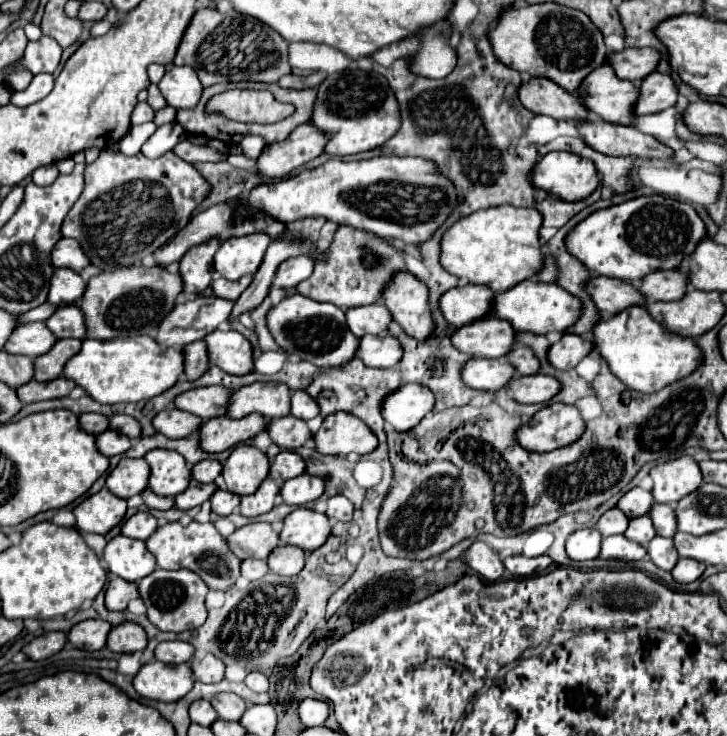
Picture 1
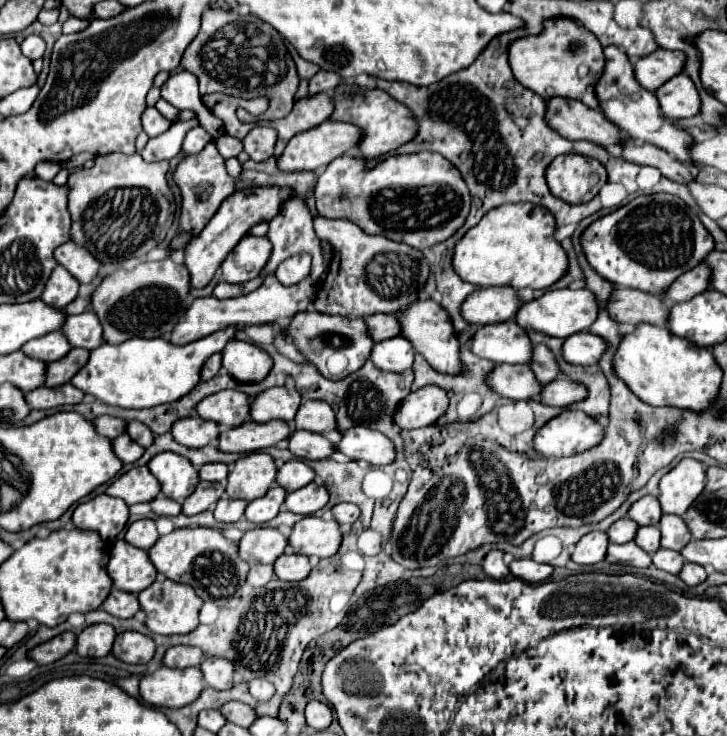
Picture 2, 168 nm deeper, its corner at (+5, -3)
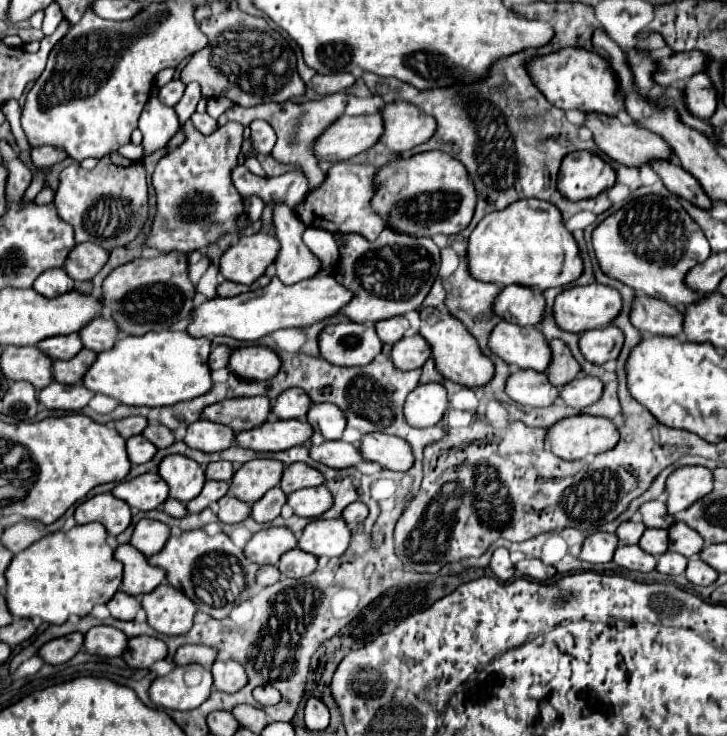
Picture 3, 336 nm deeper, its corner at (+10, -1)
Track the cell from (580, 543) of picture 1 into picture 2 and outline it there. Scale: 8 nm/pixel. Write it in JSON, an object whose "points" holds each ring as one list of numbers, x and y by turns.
{"points":[[589,532,585,534,571,552,571,560,577,564,597,564,605,558,605,550,609,546,609,538,605,532]]}

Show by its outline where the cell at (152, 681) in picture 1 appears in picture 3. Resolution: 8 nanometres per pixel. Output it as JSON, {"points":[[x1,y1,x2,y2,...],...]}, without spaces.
{"points":[[178,666,168,676,160,676,150,686,150,700,160,708,194,710,212,692,212,672,204,666]]}

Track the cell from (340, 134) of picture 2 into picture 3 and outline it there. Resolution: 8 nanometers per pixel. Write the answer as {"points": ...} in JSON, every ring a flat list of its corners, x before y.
{"points":[[380,114,370,116,340,116,316,144,316,156,320,162,342,162,370,150,384,132,384,120]]}

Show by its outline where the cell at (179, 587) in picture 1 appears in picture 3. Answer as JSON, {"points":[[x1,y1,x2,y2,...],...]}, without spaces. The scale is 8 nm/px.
{"points":[[162,584,156,592,142,596,142,608,148,614,148,624,160,634,186,634,192,628,192,620,196,614,196,604,184,596,184,592,176,592,176,588]]}

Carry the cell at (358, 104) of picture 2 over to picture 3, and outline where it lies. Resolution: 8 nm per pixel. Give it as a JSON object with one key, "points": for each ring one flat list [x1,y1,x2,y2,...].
{"points":[[392,102,382,110,384,136,380,142,394,152,406,152,428,142,436,132,436,120,410,102]]}

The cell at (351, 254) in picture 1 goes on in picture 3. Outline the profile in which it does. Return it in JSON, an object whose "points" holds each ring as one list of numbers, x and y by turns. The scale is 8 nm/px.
{"points":[[386,228,374,242,362,236,342,236,346,246,340,248,336,280,354,292,352,302,342,310,352,322,380,322,418,310,428,296,440,266,440,248,432,238,416,238]]}

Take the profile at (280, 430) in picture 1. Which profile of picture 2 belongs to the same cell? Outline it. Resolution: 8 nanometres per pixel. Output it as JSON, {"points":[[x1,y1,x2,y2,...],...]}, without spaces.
{"points":[[309,430,291,432,287,438,287,448,291,450,293,456,307,458,307,460,329,458,335,452,333,444,327,438,323,438,317,432,309,432]]}

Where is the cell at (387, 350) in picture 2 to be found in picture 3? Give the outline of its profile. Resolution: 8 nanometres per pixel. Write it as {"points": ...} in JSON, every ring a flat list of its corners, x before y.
{"points":[[417,310,410,311,406,314,410,323,410,328,406,331,406,336,394,344,392,348,392,362,400,370,414,370,422,368,424,362,430,358,432,350,430,344,420,336,420,316]]}

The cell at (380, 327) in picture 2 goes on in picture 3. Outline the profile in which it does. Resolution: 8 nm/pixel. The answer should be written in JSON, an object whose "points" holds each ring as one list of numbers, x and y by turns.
{"points":[[396,316,396,318,388,318,388,320,382,320,376,324,376,332,378,332,378,338,384,342,384,344,396,344,404,334,406,330,410,328,408,320,404,316]]}

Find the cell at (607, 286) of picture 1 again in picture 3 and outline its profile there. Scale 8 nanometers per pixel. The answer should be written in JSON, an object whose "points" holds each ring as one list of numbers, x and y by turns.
{"points":[[650,296,634,298,630,320,638,330,648,330,648,334,656,336,680,336,684,330,684,314,664,300]]}

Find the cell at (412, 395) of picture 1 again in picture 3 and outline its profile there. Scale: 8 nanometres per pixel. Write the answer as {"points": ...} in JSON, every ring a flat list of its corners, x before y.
{"points":[[438,382,420,384,406,400,404,414,410,426,428,428,442,420,446,412,446,388]]}

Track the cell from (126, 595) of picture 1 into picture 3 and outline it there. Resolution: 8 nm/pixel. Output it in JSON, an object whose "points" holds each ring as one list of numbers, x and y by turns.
{"points":[[116,592,116,596,106,606,108,606,108,610,110,610,110,614,114,618,126,620,126,622,134,620,136,612,142,608,142,604,140,604,138,598,130,596,130,594,124,594,124,592]]}

